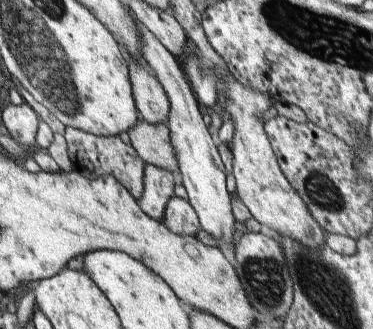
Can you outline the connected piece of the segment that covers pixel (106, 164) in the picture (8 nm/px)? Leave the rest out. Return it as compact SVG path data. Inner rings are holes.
M65 127L64 136L67 150L75 169L87 178L112 176L117 178L135 197L136 200L144 193L143 173L145 161L136 153L132 144L128 145L120 136L95 136L75 127Z

